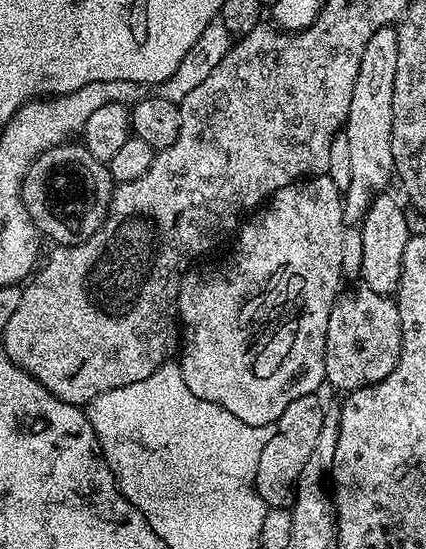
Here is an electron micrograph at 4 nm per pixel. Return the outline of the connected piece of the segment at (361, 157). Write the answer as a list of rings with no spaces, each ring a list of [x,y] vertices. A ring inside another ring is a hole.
[[[388,27],[377,31],[365,47],[359,74],[353,87],[353,99],[345,122],[349,139],[351,188],[345,193],[343,220],[348,226],[358,226],[367,215],[369,198],[376,191],[383,191],[387,180],[395,173],[395,160],[391,150],[393,127],[393,79],[397,75],[397,35]],[[374,189],[379,189],[375,190]],[[368,196],[368,197],[367,197]]]

